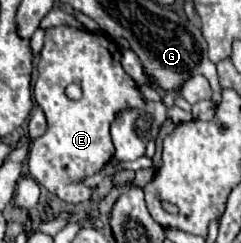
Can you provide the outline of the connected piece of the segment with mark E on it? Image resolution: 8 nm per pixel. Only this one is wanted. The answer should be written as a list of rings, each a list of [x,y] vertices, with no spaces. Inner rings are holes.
[[[60,25],[46,31],[46,43],[40,53],[38,61],[38,79],[34,83],[34,97],[40,109],[46,115],[48,129],[42,137],[32,141],[30,153],[28,153],[28,167],[30,175],[46,187],[50,193],[58,195],[66,203],[80,203],[86,201],[92,193],[92,189],[80,185],[80,179],[92,173],[98,173],[114,155],[114,145],[110,141],[110,125],[114,117],[124,109],[140,109],[144,107],[144,97],[136,85],[136,81],[126,75],[126,71],[120,65],[120,51],[116,49],[116,43],[110,35],[88,31],[88,29],[76,29],[70,25]],[[68,85],[80,85],[82,87],[82,99],[70,101],[66,99],[64,91]]]

